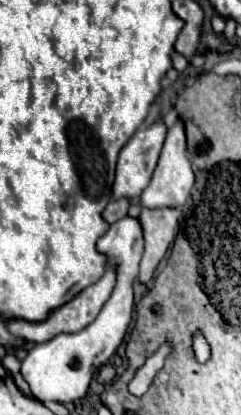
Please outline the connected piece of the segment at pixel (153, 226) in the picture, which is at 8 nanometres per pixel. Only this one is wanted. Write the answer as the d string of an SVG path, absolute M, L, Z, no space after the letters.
M163 208L163 210L141 210L139 224L145 238L145 252L139 264L139 282L147 284L153 278L153 272L161 258L167 254L171 242L175 240L179 228L181 210Z

